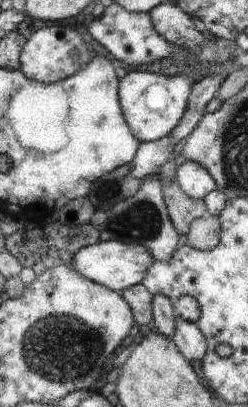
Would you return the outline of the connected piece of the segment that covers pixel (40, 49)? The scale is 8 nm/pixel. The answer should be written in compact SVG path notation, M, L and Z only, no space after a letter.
M51 25L31 34L26 45L22 47L20 70L32 80L52 84L77 74L95 56L93 51L87 49L87 43L81 39L81 35L77 31L73 31L69 26Z

